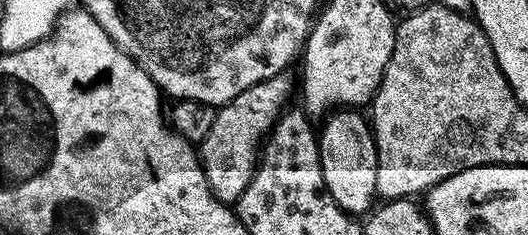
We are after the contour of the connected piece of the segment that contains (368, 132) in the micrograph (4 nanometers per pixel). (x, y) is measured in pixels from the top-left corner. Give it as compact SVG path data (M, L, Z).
M338 107L324 118L325 126L319 129L320 157L326 191L331 199L350 215L365 215L374 208L377 197L377 143L370 122L357 113L360 112L353 107Z

